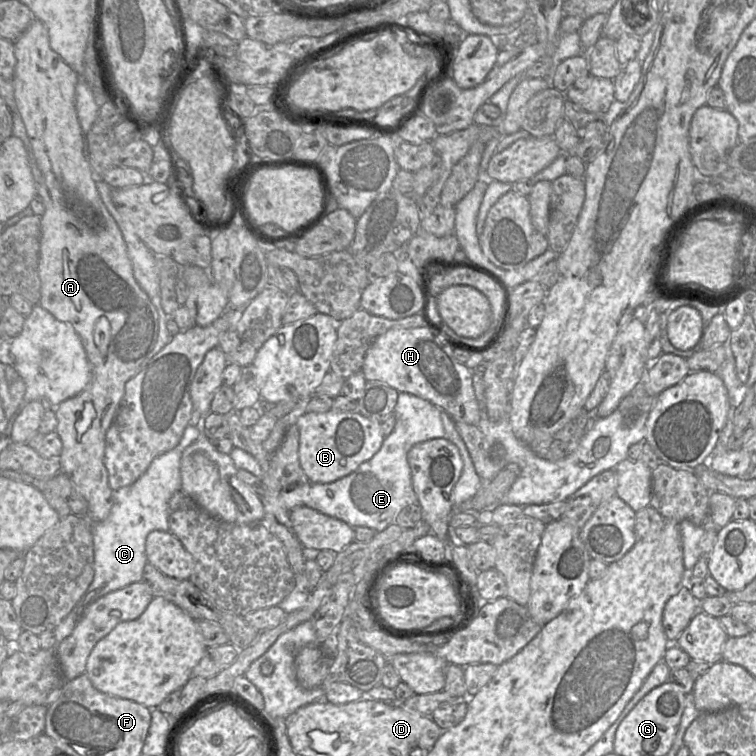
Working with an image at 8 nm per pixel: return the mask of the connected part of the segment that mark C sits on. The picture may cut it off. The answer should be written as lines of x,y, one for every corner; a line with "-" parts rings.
188,425
178,445
153,459
145,473
133,484
112,493
108,517
90,525
93,537
94,576
84,596
53,630
57,643
68,637
85,609
98,598
143,580
147,563
145,541
152,531
169,531
168,504
172,495
181,490
180,461
182,452
200,436
200,429

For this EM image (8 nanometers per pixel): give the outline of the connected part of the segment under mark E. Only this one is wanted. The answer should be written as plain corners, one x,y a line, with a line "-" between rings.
399,392
398,398
397,398
397,403
394,408
394,415
395,415
395,427
394,427
393,431
388,436
386,436
384,438
381,448
378,450
378,452
376,452
376,454
371,459
363,462
354,472
352,472
351,474
349,474
337,481
334,481
331,483
326,483
326,484
308,482
305,485
303,485
301,487
301,503
302,503
302,505
313,508
313,509
315,509
323,514
326,514
330,517
342,520
342,521
346,522
347,524
349,524
351,527
363,526
363,527
372,528
376,532
381,532
384,529
386,529
390,524
394,523
394,519
395,519
396,515
404,507
411,505
411,504
418,504
418,498
417,498
417,495
414,492
413,486
412,486
411,470
410,470
410,466
409,466
409,463
407,460
407,454
408,454
409,450
414,445
424,442
424,441
427,441
427,440
436,439
436,438
446,438
449,441
451,441
458,448
459,453
462,458
462,461
463,461
463,469
462,469
461,476
460,476
459,480
457,481
457,483
455,484
455,486
451,492
451,495
450,495
450,501
453,504
453,512
454,512
454,507
459,506
460,504
469,500
477,493
477,491
479,490
479,488
482,485
482,479
476,473
476,470
474,468
474,465
473,465
473,462
469,455
469,452
468,452
462,438
460,437
458,431
456,430
455,421
445,411
443,411
442,409
438,408
437,406
433,405
431,402
429,402
423,398
420,398
418,396
415,396
415,395
406,393
406,392

